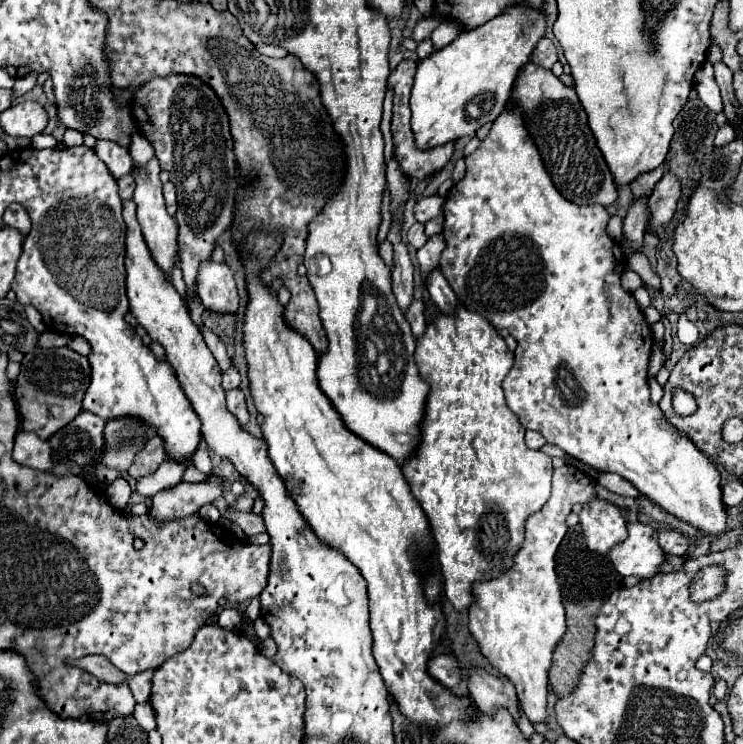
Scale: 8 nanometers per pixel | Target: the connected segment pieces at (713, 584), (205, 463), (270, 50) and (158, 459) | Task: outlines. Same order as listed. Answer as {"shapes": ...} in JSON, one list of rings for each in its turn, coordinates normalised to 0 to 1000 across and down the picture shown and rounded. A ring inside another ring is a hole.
{"shapes":[[[[949,762],[938,770],[930,786],[930,805],[949,808],[973,794],[973,770],[968,762]]],[[[273,603],[262,606],[262,612],[260,612],[260,625],[262,625],[262,630],[268,630],[268,633],[273,633],[273,636],[281,636],[281,633],[287,630],[287,628],[284,628],[284,617],[281,617],[281,609],[273,606]]],[[[357,58],[346,60],[346,66],[349,66],[351,73],[365,78],[381,78],[389,73],[386,66],[381,66],[381,63],[373,63],[373,60],[357,60]]],[[[209,585],[209,587],[201,590],[195,603],[190,609],[184,609],[179,625],[174,628],[174,638],[182,641],[182,644],[203,638],[206,633],[211,633],[211,628],[219,622],[222,614],[225,614],[222,593],[214,585]]]]}

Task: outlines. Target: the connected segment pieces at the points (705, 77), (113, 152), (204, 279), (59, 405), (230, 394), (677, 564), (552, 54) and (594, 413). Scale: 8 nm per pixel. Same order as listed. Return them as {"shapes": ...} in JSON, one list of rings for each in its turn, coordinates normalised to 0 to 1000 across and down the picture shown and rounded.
{"shapes":[[[[946,85],[946,87],[938,93],[935,120],[938,120],[943,136],[946,136],[954,147],[960,147],[962,152],[970,152],[970,149],[973,149],[968,117],[965,117],[965,112],[962,112],[962,106],[960,106],[960,87],[957,87],[957,85]]],[[[131,190],[128,206],[144,222],[144,227],[149,230],[149,235],[155,241],[160,241],[163,235],[179,230],[179,216],[176,216],[174,200],[163,198],[160,192],[152,192],[152,190]]],[[[289,351],[273,353],[265,372],[265,397],[281,418],[316,421],[322,415],[316,375],[306,356]]],[[[87,466],[47,469],[28,485],[28,501],[23,507],[20,536],[31,560],[31,577],[47,579],[55,590],[66,590],[74,579],[87,574],[112,550],[109,536],[120,520],[122,493],[114,477]]],[[[314,523],[306,526],[306,550],[314,552],[314,558],[319,560],[322,571],[330,574],[335,569],[335,552],[332,552],[332,542],[330,542],[330,531],[324,523]]],[[[898,746],[895,749],[895,757],[892,757],[892,765],[890,767],[914,767],[917,762],[922,759],[922,749],[911,749],[911,746]]],[[[731,50],[731,52],[723,58],[723,63],[717,66],[715,82],[717,82],[720,87],[725,87],[725,90],[742,93],[744,85],[750,82],[750,66],[747,66],[747,60],[744,60],[736,50]]],[[[688,144],[680,147],[666,160],[666,165],[664,165],[658,181],[650,187],[647,198],[642,203],[637,203],[631,211],[626,211],[626,219],[629,219],[626,238],[615,249],[607,251],[607,257],[602,259],[602,267],[599,267],[596,316],[599,316],[599,324],[602,324],[602,332],[594,343],[594,367],[599,370],[602,380],[607,383],[607,388],[612,391],[612,397],[618,402],[618,407],[626,415],[639,418],[647,426],[658,429],[658,434],[664,434],[666,442],[682,442],[685,450],[696,458],[693,491],[688,493],[685,504],[677,512],[680,536],[682,536],[685,550],[699,560],[699,566],[707,577],[725,579],[734,587],[736,595],[750,598],[763,612],[774,614],[777,620],[782,620],[782,622],[787,622],[787,625],[793,625],[803,633],[833,636],[838,644],[852,649],[860,663],[873,668],[879,676],[884,676],[898,690],[903,690],[911,698],[917,698],[917,700],[927,703],[930,708],[935,708],[943,719],[965,722],[965,719],[976,716],[978,714],[978,681],[973,676],[970,638],[968,638],[965,628],[952,617],[952,612],[946,606],[941,606],[930,595],[930,590],[922,582],[917,582],[914,577],[900,571],[898,563],[892,560],[892,552],[887,550],[887,544],[876,542],[876,536],[873,536],[871,491],[873,491],[873,480],[876,480],[876,472],[879,472],[879,450],[876,450],[876,440],[871,437],[857,405],[833,380],[836,367],[844,359],[844,345],[838,340],[838,332],[817,316],[817,297],[820,297],[817,281],[812,276],[779,278],[774,273],[766,273],[747,254],[747,249],[742,246],[742,241],[739,241],[739,235],[731,224],[731,216],[725,211],[725,203],[723,203],[720,192],[715,190],[709,173],[704,171],[701,155],[696,149],[688,149]]]]}

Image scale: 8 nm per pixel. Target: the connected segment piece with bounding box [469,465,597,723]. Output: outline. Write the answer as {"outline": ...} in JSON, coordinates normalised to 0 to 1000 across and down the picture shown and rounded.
{"outline":[[[771,625],[747,629],[742,668],[723,692],[712,695],[709,719],[693,749],[690,767],[637,786],[639,813],[631,819],[631,848],[669,905],[693,921],[701,953],[715,972],[734,972],[739,964],[739,899],[750,862],[763,848],[755,789],[747,770],[747,741],[763,716],[760,698],[769,681],[798,671],[803,671],[801,647],[790,636]]]}

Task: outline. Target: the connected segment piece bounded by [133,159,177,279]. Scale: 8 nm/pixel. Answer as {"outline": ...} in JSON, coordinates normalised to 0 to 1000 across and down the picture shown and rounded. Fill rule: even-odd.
{"outline":[[[203,214],[190,230],[179,230],[179,238],[184,243],[184,254],[182,254],[182,273],[184,273],[184,294],[187,302],[192,308],[192,319],[195,327],[203,337],[206,351],[211,353],[211,359],[217,364],[222,364],[222,370],[230,375],[230,364],[238,359],[236,356],[236,345],[238,345],[238,300],[233,292],[225,289],[222,281],[222,270],[219,270],[219,249],[214,243],[217,224],[213,214]]]}

